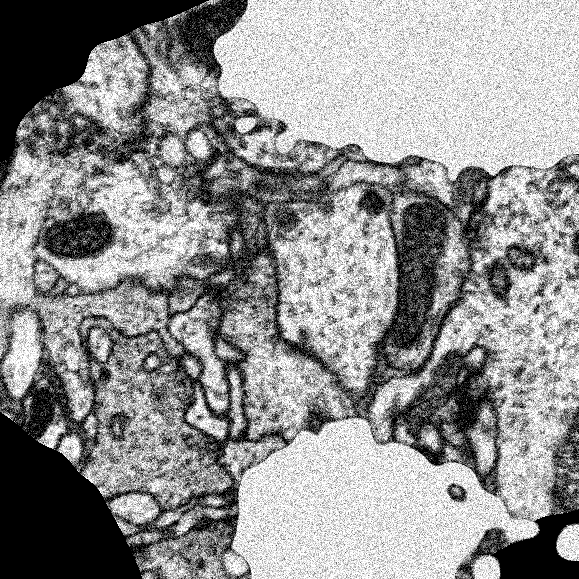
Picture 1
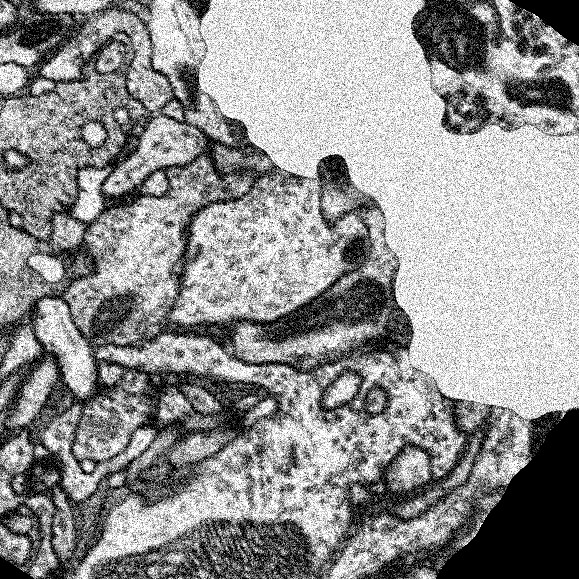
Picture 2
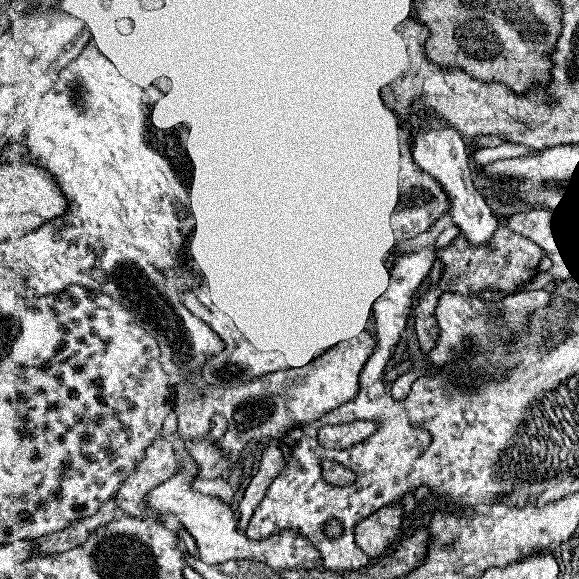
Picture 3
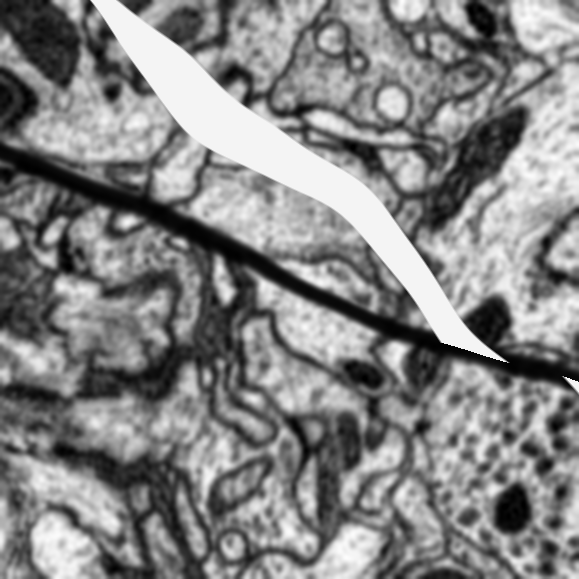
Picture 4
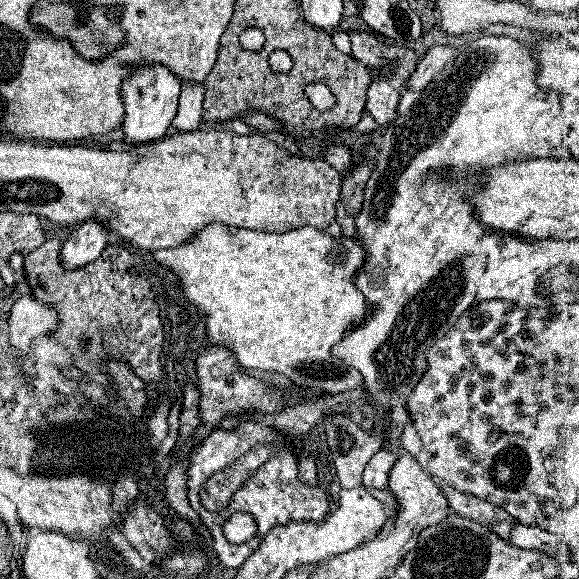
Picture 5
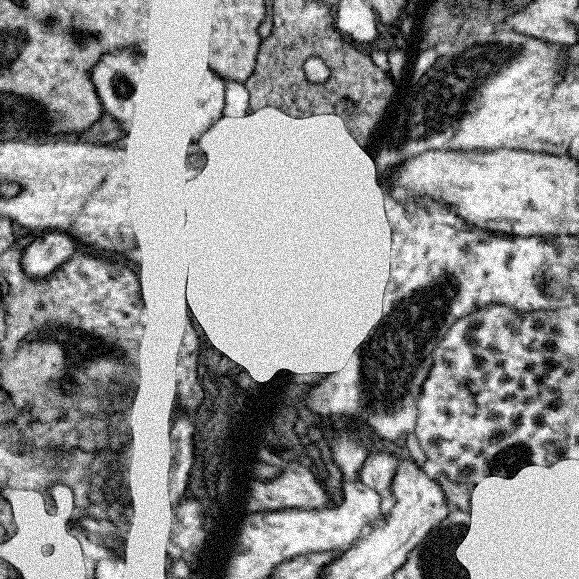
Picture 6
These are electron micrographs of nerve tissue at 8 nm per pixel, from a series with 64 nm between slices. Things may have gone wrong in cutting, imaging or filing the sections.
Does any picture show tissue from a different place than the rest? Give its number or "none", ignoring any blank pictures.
none

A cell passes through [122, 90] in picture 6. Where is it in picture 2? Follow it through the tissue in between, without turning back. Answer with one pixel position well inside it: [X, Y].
[54, 326]

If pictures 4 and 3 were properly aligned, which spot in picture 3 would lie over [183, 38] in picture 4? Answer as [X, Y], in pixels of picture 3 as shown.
[473, 50]

